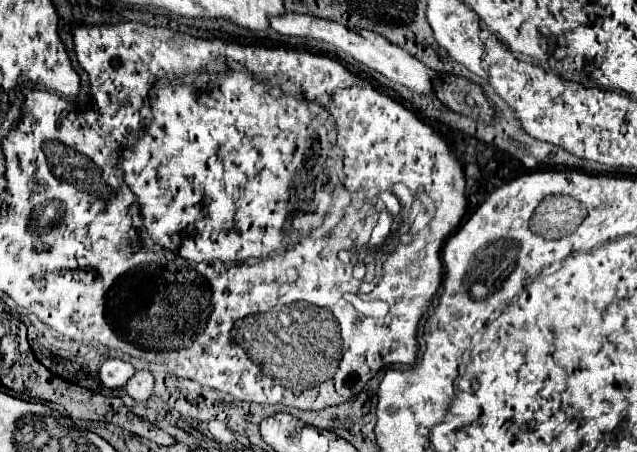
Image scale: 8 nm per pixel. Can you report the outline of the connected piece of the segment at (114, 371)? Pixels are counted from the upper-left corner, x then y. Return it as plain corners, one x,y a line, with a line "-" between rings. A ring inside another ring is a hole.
107,359
103,365
101,365
101,371
99,371
99,377
101,377
101,383
103,387
107,389
119,389
119,387
125,387
127,379
135,375
135,369
131,363
125,363
121,359

